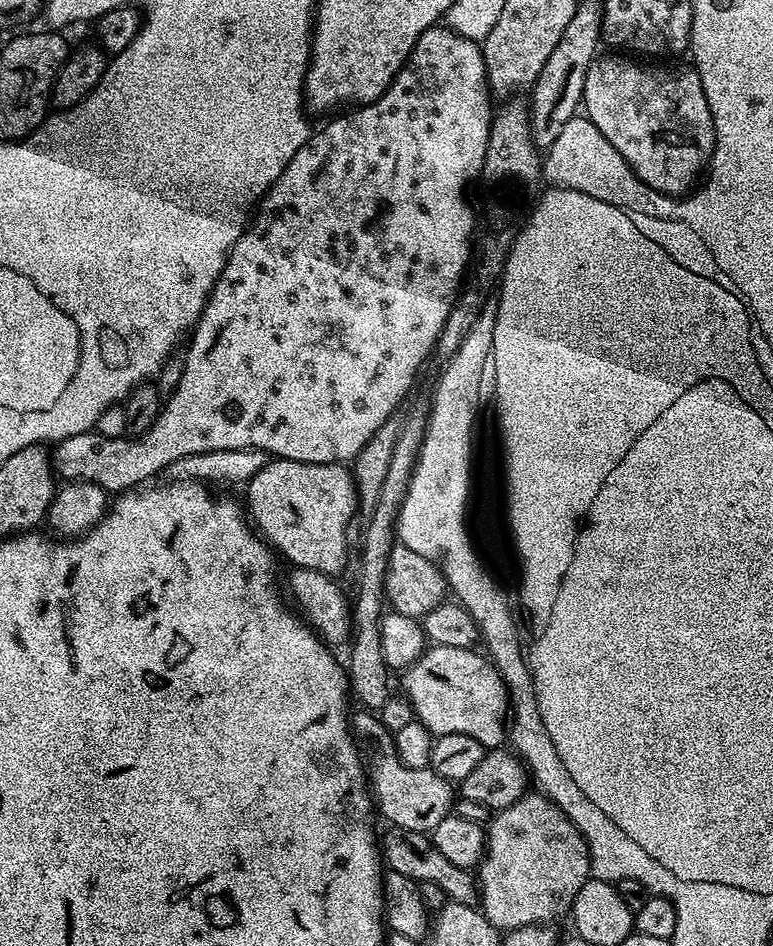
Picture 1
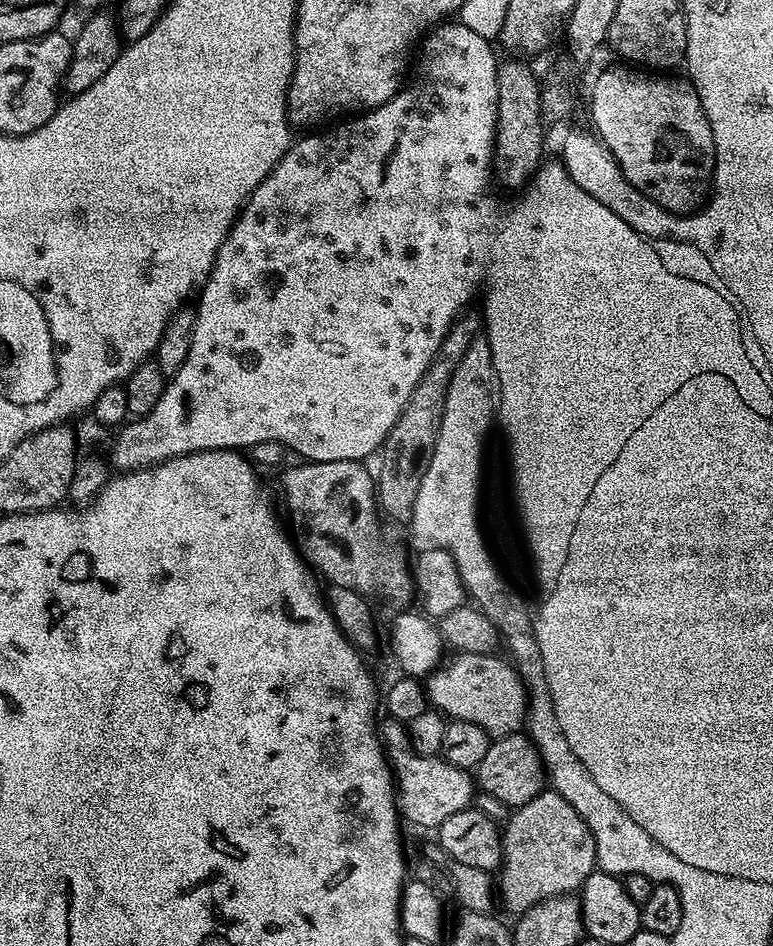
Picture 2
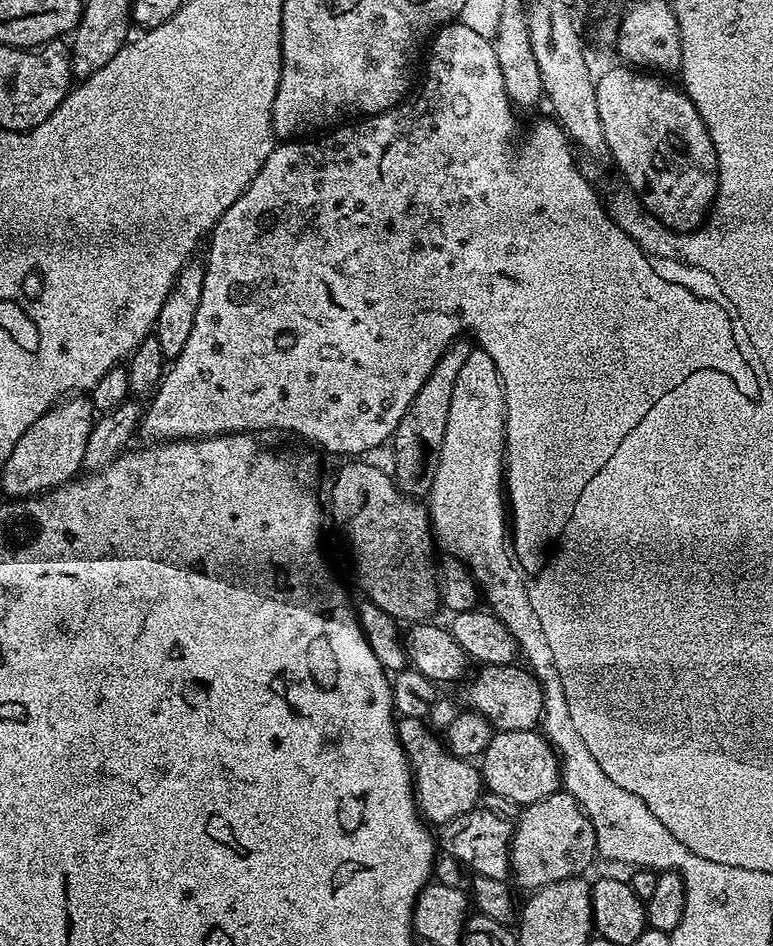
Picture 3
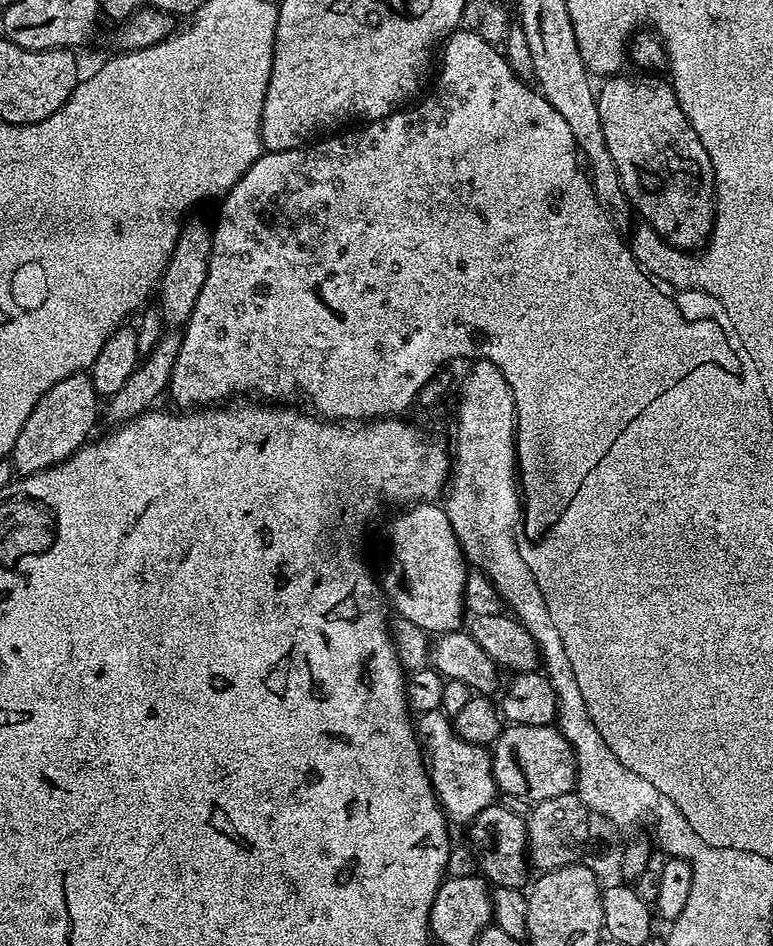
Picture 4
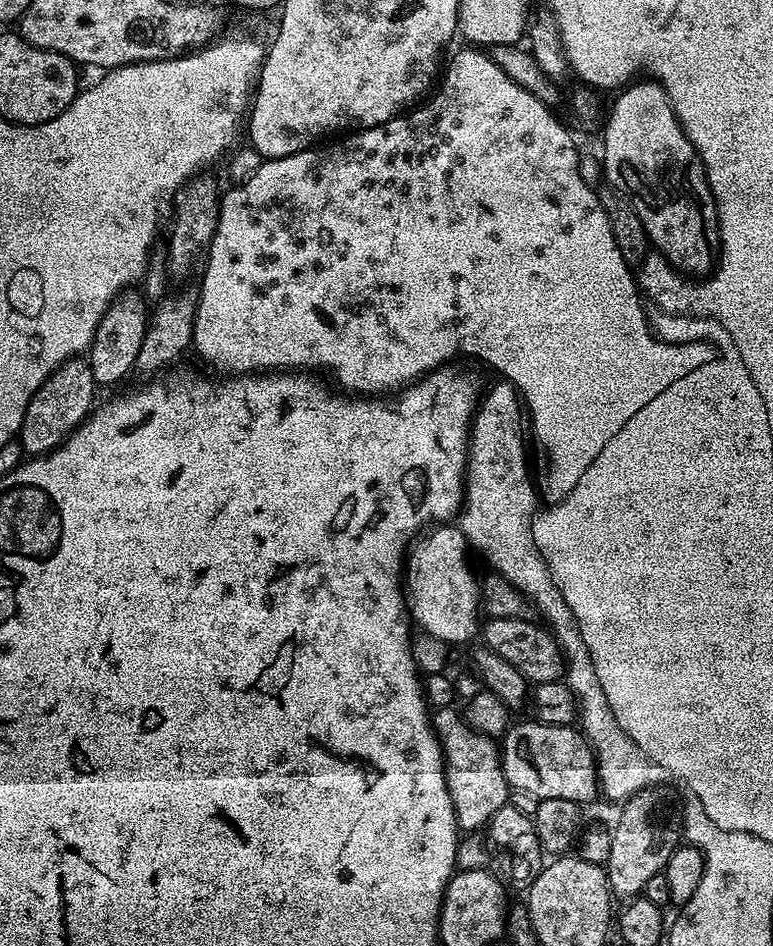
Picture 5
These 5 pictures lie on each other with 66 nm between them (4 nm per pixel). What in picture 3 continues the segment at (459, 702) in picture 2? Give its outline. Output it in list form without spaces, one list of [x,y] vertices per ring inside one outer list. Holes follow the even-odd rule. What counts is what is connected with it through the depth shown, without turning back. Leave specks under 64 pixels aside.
[[[519,663],[486,664],[477,667],[474,675],[467,681],[463,699],[468,699],[467,707],[473,712],[482,713],[491,722],[496,732],[510,730],[533,731],[544,718],[543,686],[536,675],[527,667],[519,668]]]

